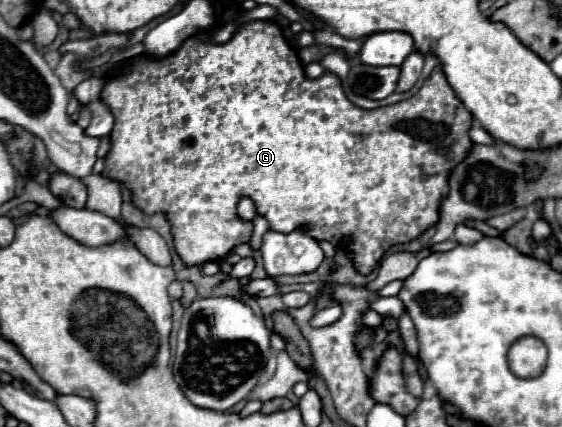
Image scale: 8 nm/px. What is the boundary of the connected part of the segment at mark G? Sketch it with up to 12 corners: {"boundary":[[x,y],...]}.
{"boundary":[[275,22],[105,76],[101,176],[185,266],[271,230],[367,276],[437,224],[439,66],[361,110]]}

